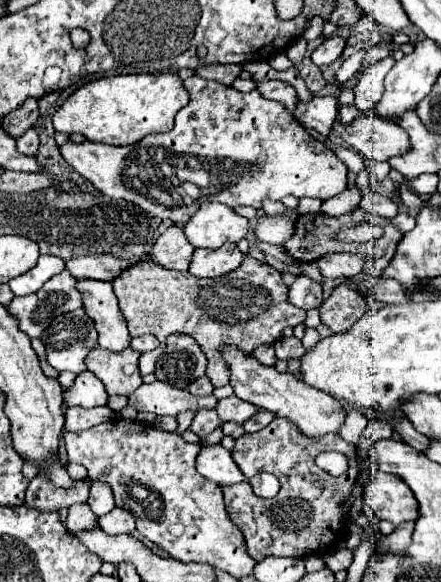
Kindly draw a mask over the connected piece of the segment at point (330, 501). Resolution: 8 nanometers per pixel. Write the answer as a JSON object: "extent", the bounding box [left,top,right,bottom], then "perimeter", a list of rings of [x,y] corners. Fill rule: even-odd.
{"extent":[222,418,360,562],"perimeter":[[[284,418],[272,420],[266,428],[254,434],[244,434],[236,440],[232,448],[232,458],[242,470],[246,478],[252,478],[258,472],[272,472],[280,480],[280,492],[266,500],[258,498],[248,482],[232,484],[222,488],[226,498],[226,508],[232,522],[242,530],[248,546],[248,554],[260,562],[264,556],[296,556],[302,558],[306,554],[318,552],[322,548],[332,548],[342,542],[342,500],[350,494],[360,466],[356,462],[356,448],[350,446],[346,440],[336,436],[320,436],[320,440],[308,440],[300,436],[296,424]],[[320,452],[342,452],[348,456],[348,470],[334,478],[330,474],[312,476],[312,472],[324,472],[314,464],[314,458]],[[312,478],[322,478],[320,486],[312,482]],[[330,536],[330,538],[326,538]]]}

